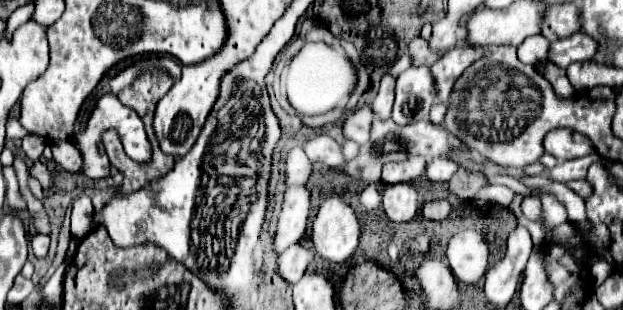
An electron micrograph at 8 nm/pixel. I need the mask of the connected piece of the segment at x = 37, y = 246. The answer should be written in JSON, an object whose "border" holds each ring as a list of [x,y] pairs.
{"border":[[[38,234],[32,238],[32,252],[36,258],[44,258],[48,252],[48,246],[50,246],[50,236],[46,234]]]}

